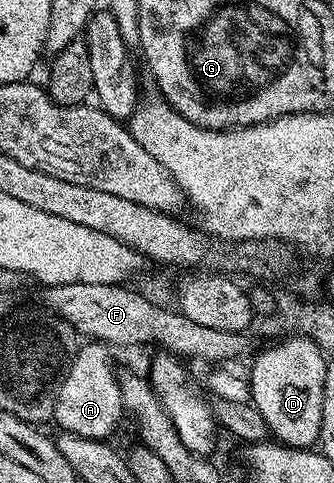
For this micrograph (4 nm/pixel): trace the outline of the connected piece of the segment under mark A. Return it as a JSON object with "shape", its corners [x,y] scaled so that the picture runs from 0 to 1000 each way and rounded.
{"shape":[[[260,708],[222,731],[213,741],[213,764],[201,768],[201,781],[183,791],[183,807],[171,816],[165,834],[162,876],[177,876],[177,886],[192,894],[213,894],[243,907],[317,913],[344,894],[356,867],[374,861],[362,816],[350,793],[347,772],[332,772],[335,723],[314,710]]]}

